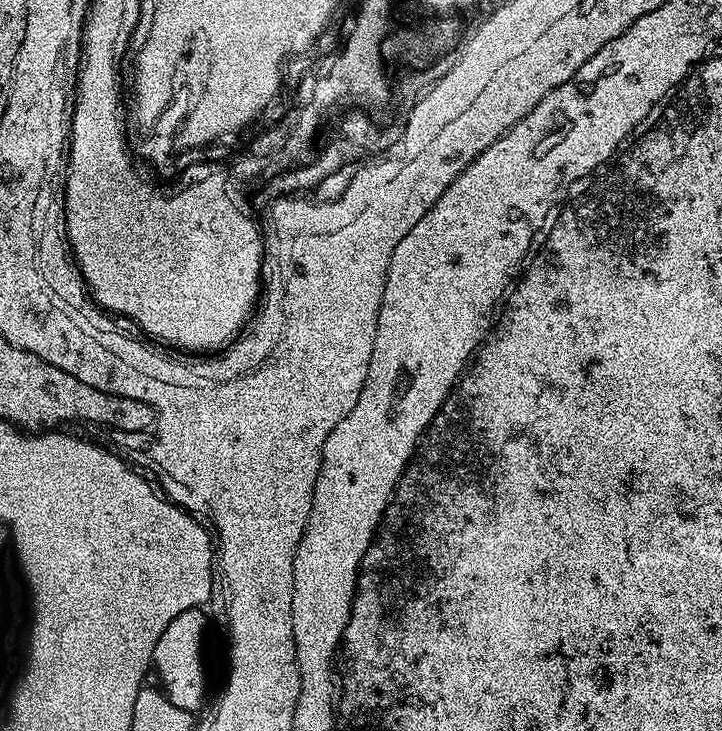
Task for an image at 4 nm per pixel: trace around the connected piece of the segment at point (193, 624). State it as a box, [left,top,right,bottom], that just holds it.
[153,608,206,713]

